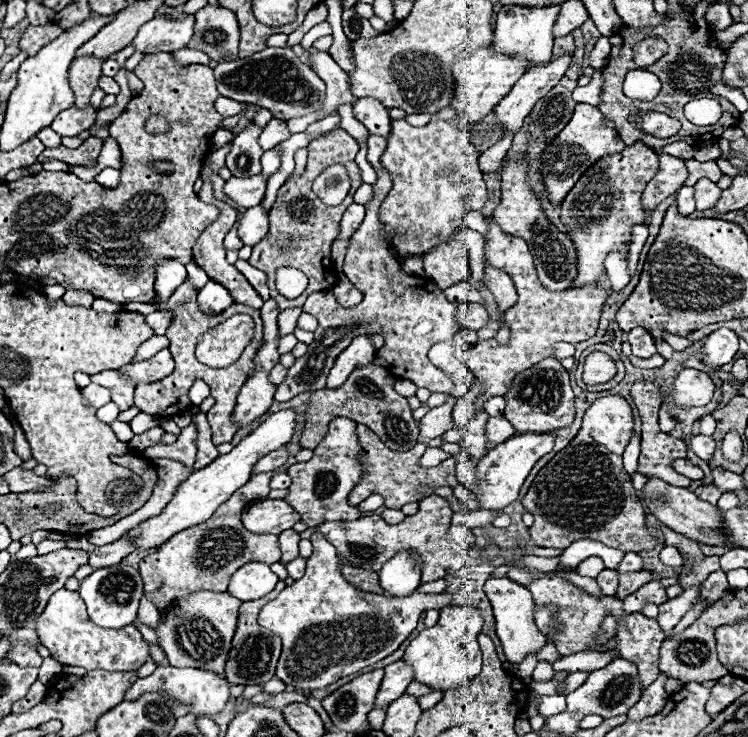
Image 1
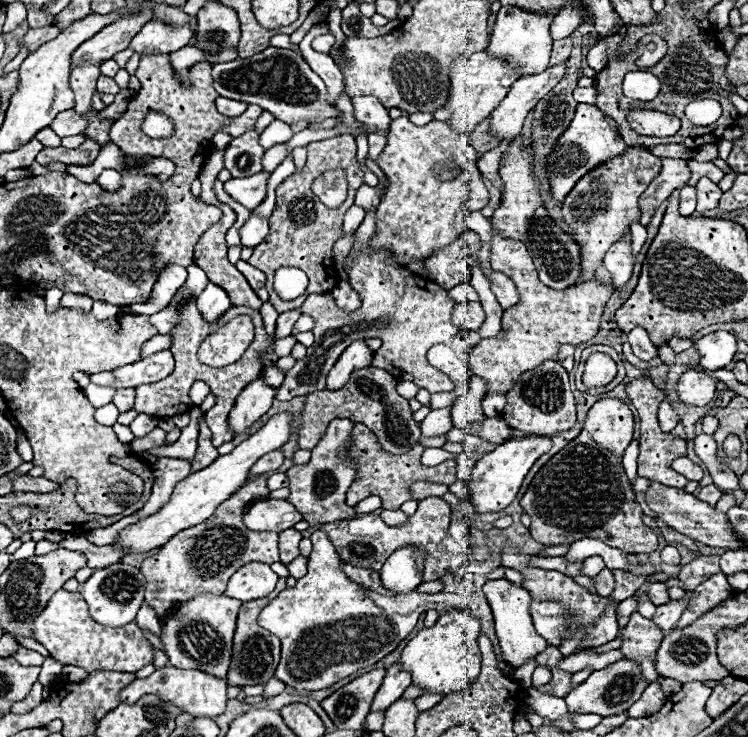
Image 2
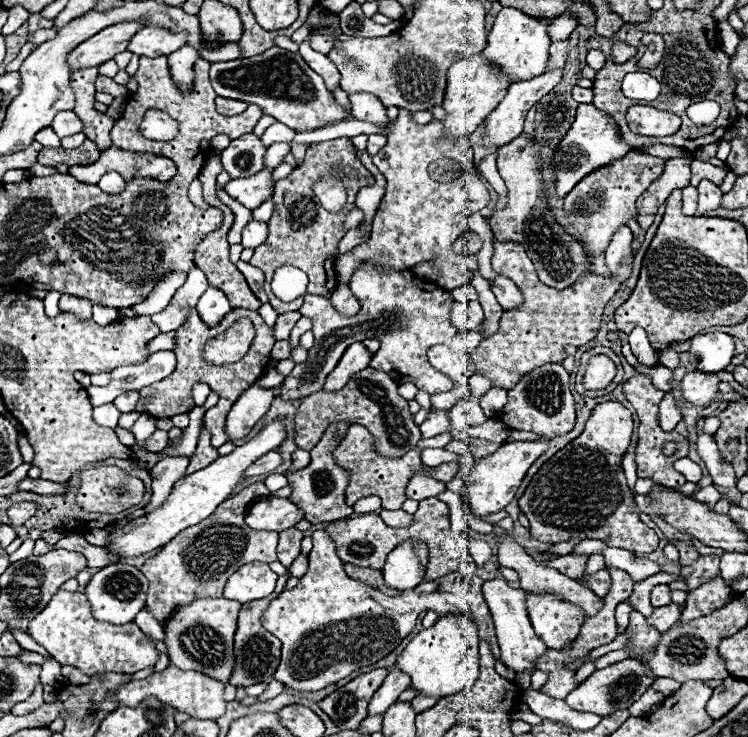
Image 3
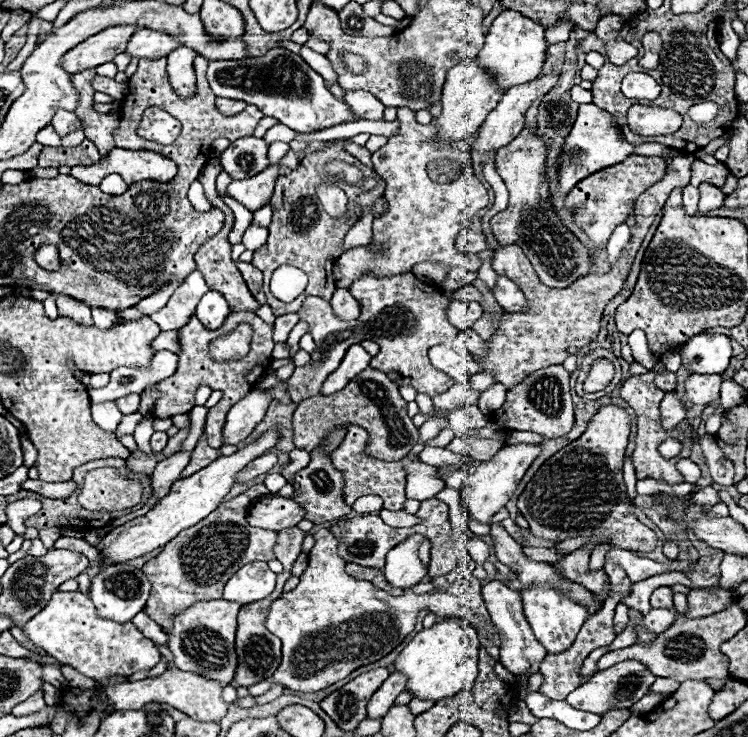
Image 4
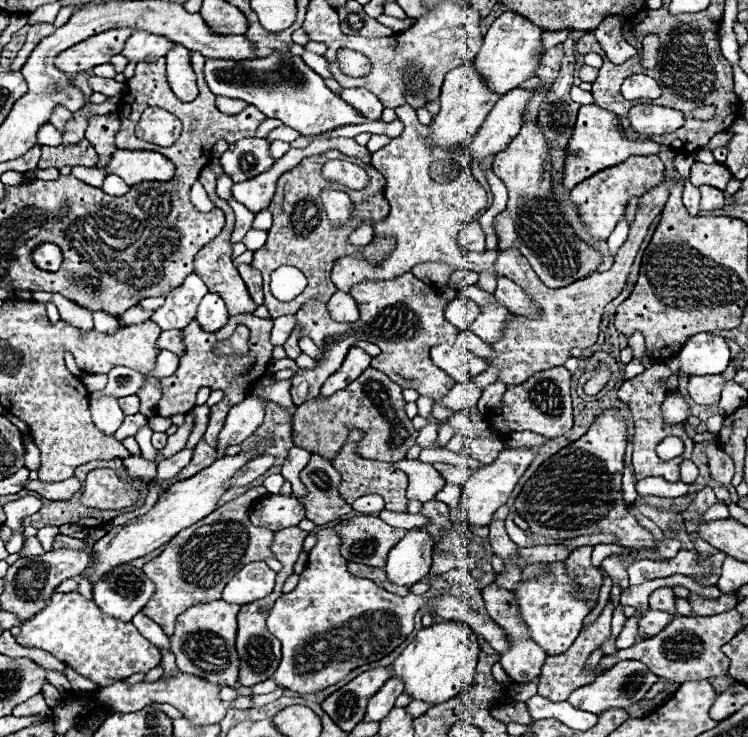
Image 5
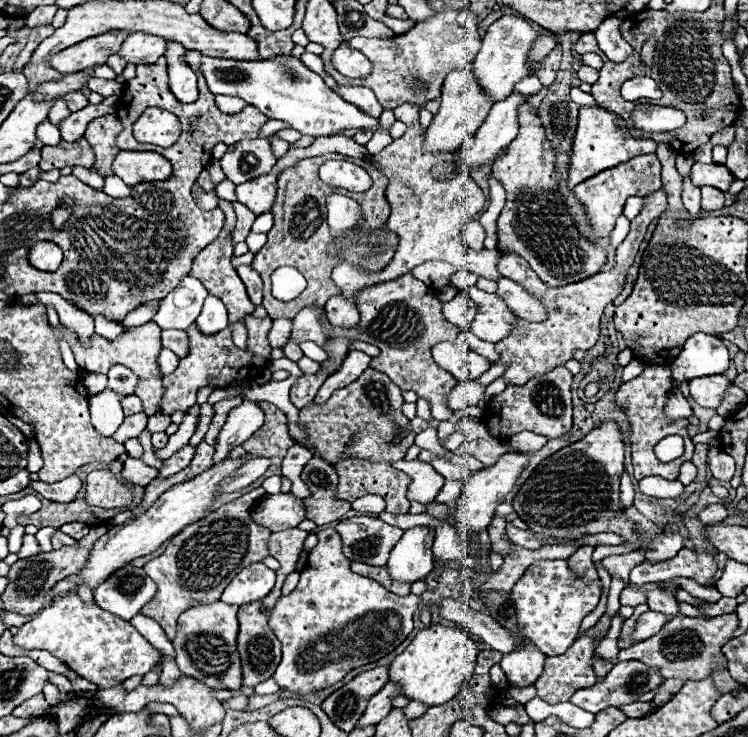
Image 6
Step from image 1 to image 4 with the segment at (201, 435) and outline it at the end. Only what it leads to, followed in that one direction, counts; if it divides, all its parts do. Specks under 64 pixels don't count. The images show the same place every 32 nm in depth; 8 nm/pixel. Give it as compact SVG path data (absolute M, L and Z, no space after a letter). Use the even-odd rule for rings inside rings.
M204 434L204 436L198 440L196 448L194 448L194 452L192 452L192 460L190 460L190 464L186 466L186 470L182 470L182 476L180 476L180 478L188 478L188 476L196 474L198 470L202 470L202 468L206 468L208 464L212 464L216 458L218 458L218 450L214 450L214 448L208 446L206 434Z

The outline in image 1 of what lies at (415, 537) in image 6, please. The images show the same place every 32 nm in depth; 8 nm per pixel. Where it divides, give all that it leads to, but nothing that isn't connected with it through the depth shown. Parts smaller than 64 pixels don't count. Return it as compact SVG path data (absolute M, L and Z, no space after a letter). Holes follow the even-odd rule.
M410 550L394 554L378 572L380 586L390 596L408 596L420 586L420 558Z

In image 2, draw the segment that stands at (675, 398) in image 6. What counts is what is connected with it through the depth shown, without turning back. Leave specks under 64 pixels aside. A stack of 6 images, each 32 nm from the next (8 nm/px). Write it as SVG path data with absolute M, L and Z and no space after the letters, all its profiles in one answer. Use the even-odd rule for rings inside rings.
M666 398L662 404L660 404L660 428L662 430L672 430L678 422L680 422L680 416L676 414L676 410L672 408L672 404L670 404L672 400L670 398Z

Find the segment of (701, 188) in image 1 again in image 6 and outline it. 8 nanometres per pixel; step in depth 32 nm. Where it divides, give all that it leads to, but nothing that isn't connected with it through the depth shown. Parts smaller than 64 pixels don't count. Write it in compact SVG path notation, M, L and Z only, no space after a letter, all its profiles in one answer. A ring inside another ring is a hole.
M702 186L702 210L722 210L725 194L712 186Z

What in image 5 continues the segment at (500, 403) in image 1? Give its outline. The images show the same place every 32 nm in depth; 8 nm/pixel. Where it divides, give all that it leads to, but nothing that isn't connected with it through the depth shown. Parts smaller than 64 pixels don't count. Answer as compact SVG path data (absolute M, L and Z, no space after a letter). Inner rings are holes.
M496 380L496 382L490 384L488 388L484 388L482 398L480 398L480 402L478 402L478 410L482 412L482 410L490 410L490 408L494 408L494 406L500 402L498 396L502 396L504 392L506 392L506 384L504 384L502 380Z

